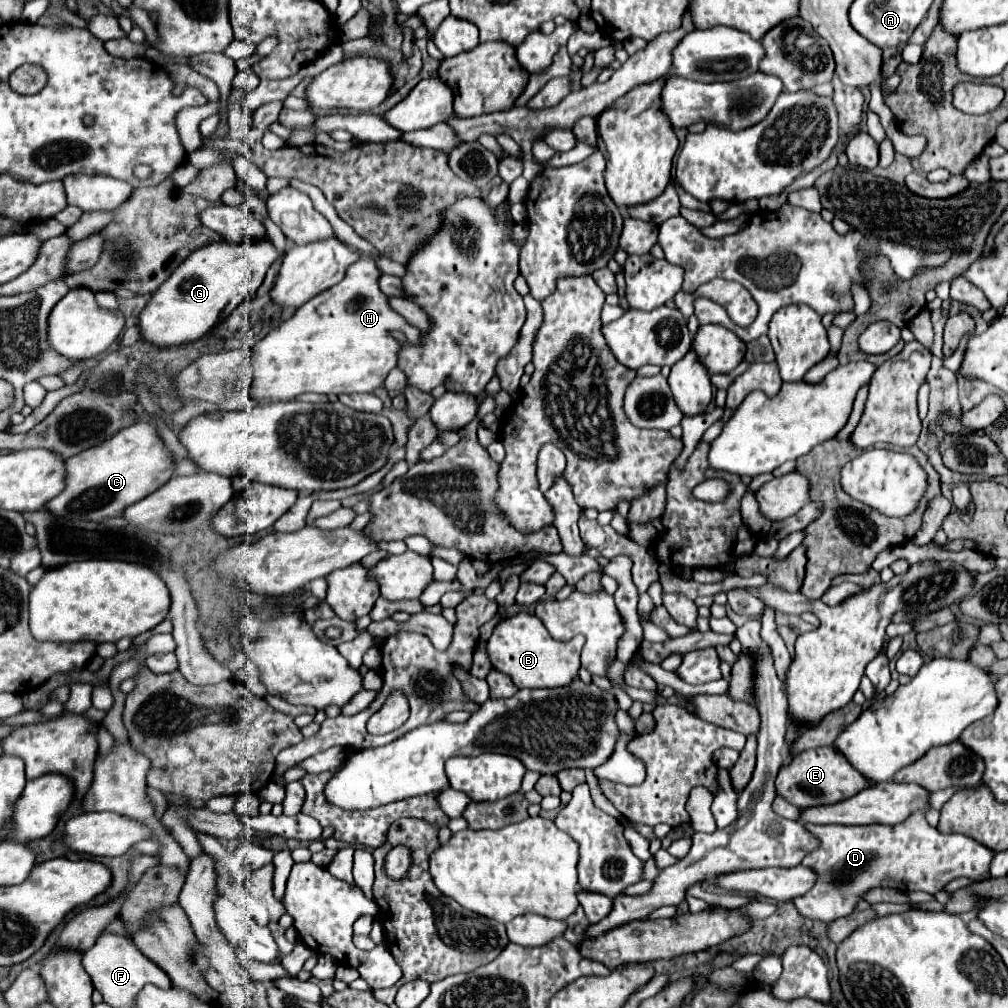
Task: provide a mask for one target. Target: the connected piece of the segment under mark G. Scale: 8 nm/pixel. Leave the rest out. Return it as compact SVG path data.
M269 237L261 239L247 239L243 243L229 243L229 241L213 241L197 251L193 251L171 275L169 279L153 293L151 301L147 303L147 307L141 311L139 317L139 327L141 327L141 335L143 339L159 345L159 347L169 347L169 345L181 345L181 343L189 343L195 341L199 337L203 337L211 327L215 327L217 323L221 323L227 313L231 313L241 301L245 301L247 297L255 295L255 291L259 289L259 285L263 283L263 277L267 273L267 269L271 265L275 265L277 261L281 261L281 253L275 249L275 245L271 243Z

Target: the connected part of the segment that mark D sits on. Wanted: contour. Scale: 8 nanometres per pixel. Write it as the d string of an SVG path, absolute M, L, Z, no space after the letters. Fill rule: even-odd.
M913 813L909 821L903 821L893 827L845 827L805 823L805 829L809 829L819 839L819 847L803 859L803 865L817 871L819 879L809 893L793 899L793 903L803 917L819 919L825 923L831 923L839 917L847 917L853 911L855 903L861 901L861 893L873 887L889 887L905 893L925 891L933 895L957 877L971 877L975 881L983 881L989 877L989 863L993 859L993 851L973 841L971 837L957 833L939 833L925 821L923 813Z

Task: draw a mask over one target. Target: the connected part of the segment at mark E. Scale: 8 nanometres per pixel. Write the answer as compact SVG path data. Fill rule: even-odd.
M817 747L795 755L795 759L789 765L781 767L775 783L777 783L777 793L801 809L833 805L857 795L861 789L867 789L869 785L875 785L867 777L861 777L861 773L857 773L857 769L849 765L843 753L837 753L837 749L833 747Z

